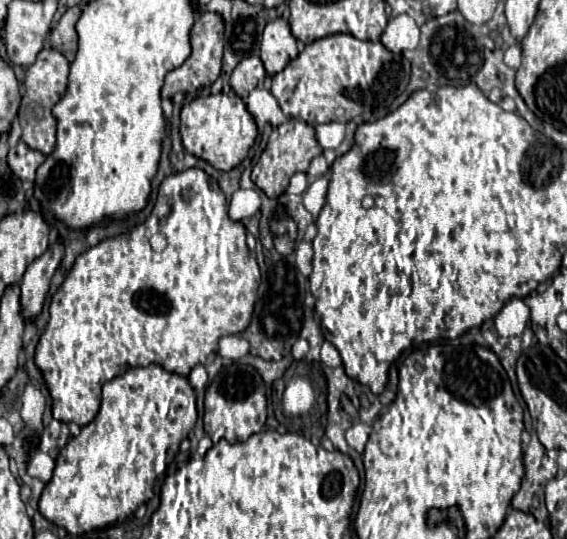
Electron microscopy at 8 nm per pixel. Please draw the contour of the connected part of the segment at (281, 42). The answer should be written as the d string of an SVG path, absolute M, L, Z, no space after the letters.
M282 17L268 23L260 47L260 59L264 63L266 73L268 75L280 73L296 55L298 55L296 37L292 35L288 23Z

